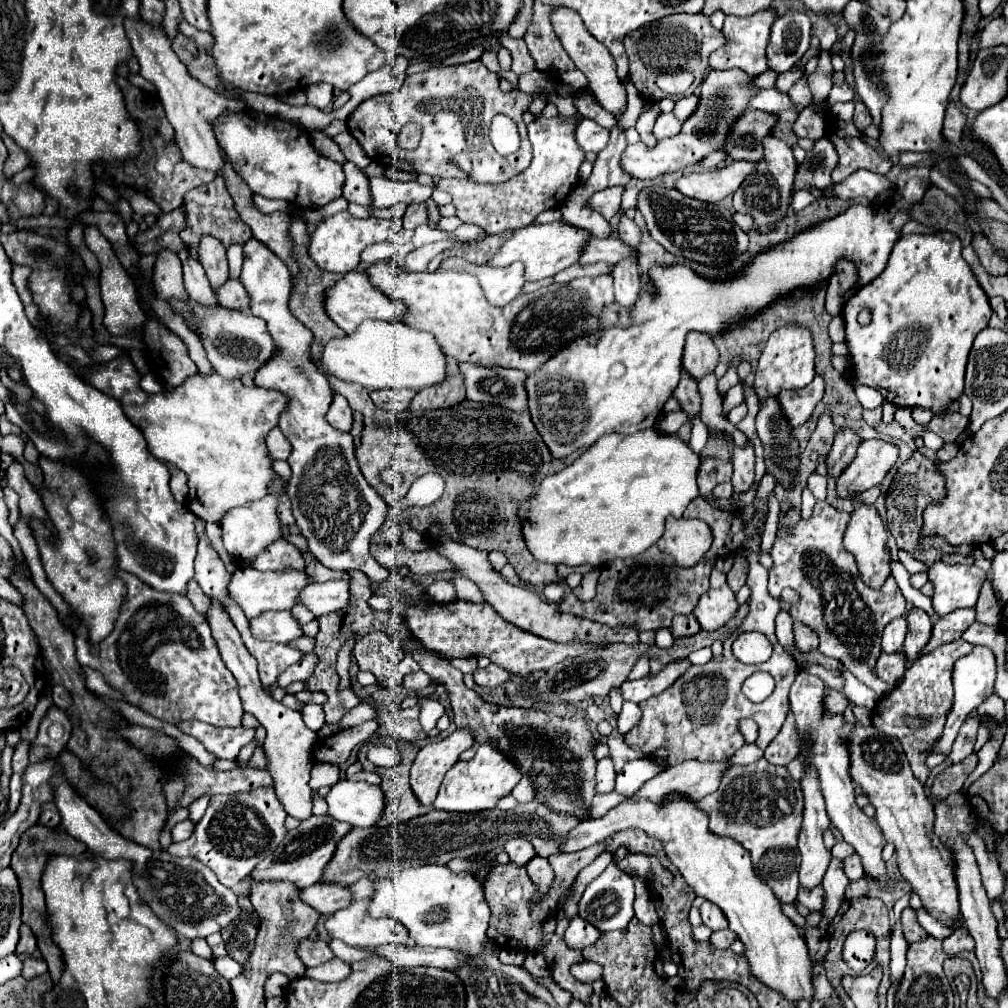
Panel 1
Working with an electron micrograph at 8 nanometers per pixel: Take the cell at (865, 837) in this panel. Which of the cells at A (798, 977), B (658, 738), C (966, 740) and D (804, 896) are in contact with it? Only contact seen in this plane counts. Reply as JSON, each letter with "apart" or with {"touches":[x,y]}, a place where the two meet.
{"A":"apart","B":{"touches":[788,691]},"C":"apart","D":"apart"}

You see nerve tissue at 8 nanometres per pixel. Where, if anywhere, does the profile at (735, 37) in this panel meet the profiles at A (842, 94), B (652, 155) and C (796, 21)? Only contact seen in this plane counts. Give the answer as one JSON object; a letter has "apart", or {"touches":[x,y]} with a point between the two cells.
{"A":"apart","B":{"touches":[737,68]},"C":{"touches":[769,41]}}

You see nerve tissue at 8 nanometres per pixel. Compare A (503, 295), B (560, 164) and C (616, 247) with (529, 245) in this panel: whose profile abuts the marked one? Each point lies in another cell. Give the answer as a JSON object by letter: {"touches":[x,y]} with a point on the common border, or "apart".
{"A":{"touches":[510,264]},"B":{"touches":[523,227]},"C":{"touches":[584,248]}}

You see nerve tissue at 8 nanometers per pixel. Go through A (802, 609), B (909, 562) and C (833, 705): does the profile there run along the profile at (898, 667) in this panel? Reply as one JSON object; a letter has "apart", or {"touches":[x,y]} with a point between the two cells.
{"A":{"touches":[879,675]},"B":"apart","C":"apart"}

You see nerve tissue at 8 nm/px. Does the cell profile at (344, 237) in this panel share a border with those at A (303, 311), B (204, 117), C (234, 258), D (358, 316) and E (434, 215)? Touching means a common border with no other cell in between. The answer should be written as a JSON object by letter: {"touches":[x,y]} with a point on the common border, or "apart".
{"A":{"touches":[317,263]},"B":"apart","C":"apart","D":{"touches":[352,270]},"E":"apart"}

